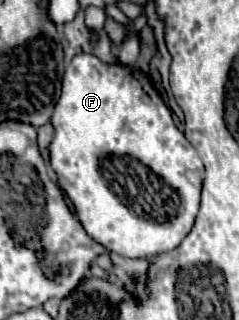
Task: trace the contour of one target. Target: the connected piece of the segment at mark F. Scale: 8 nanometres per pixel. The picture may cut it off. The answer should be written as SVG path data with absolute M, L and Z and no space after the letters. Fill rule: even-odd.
M75 55L73 61L69 63L69 67L65 69L65 75L63 75L63 89L61 89L61 97L55 105L55 113L51 117L51 125L55 129L55 135L53 135L53 141L49 145L49 157L51 157L51 167L53 171L57 173L57 179L59 179L59 185L63 187L63 191L67 191L67 197L71 199L73 203L73 209L75 209L75 215L79 217L81 225L85 227L85 231L101 245L107 247L107 251L111 253L117 253L121 257L131 257L131 259L151 259L151 257L157 257L161 253L167 253L171 249L175 249L193 229L193 221L197 219L197 213L199 213L199 199L201 199L201 189L195 187L193 183L187 181L185 173L187 169L193 169L193 165L203 165L201 163L201 157L197 153L197 149L193 149L193 145L189 145L187 137L183 131L179 131L173 123L173 117L171 117L171 111L169 107L163 103L163 99L159 97L157 89L153 87L153 83L149 81L149 77L135 69L135 67L123 67L119 63L103 63L101 59L97 59L95 55Z

